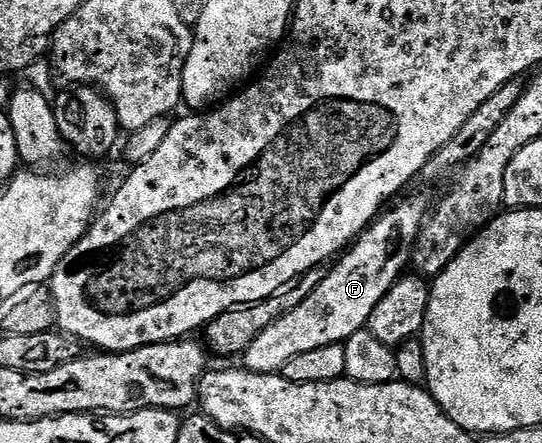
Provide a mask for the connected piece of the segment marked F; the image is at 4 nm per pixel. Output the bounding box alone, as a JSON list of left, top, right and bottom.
[245,199,429,375]

